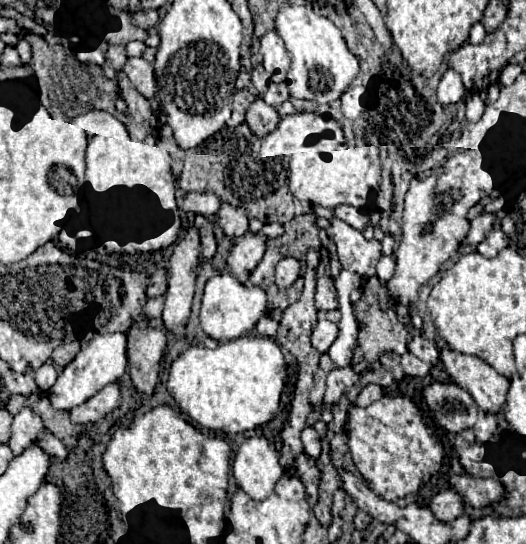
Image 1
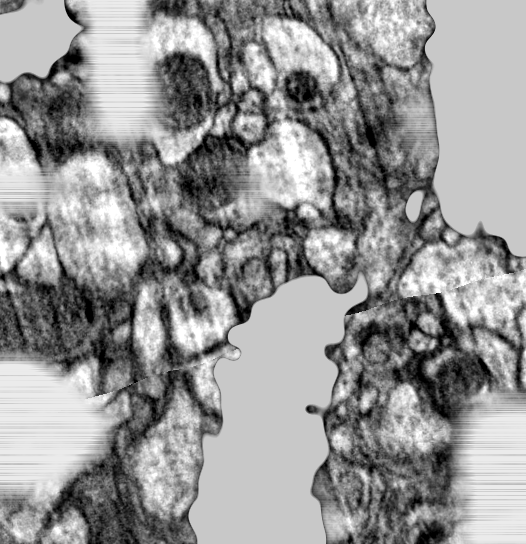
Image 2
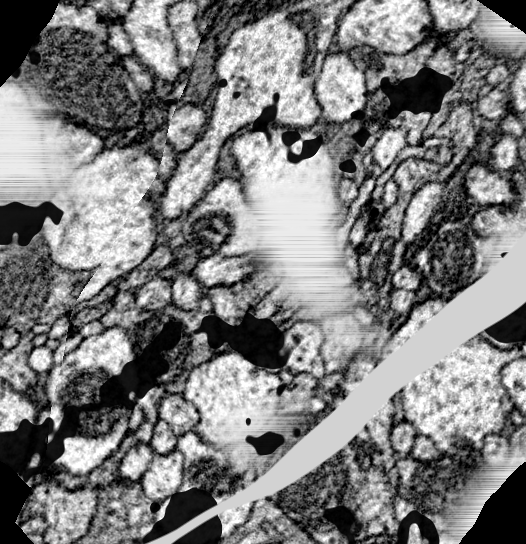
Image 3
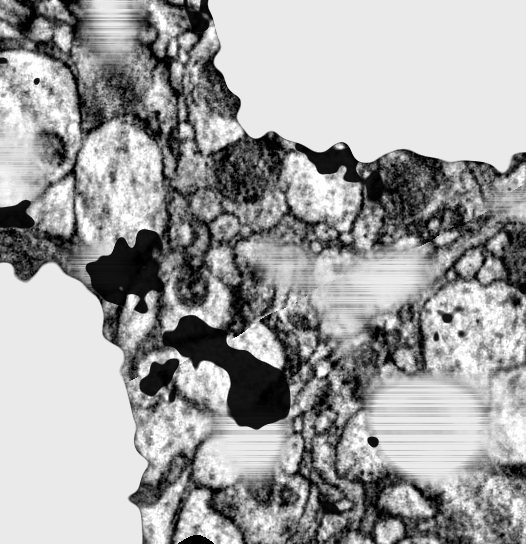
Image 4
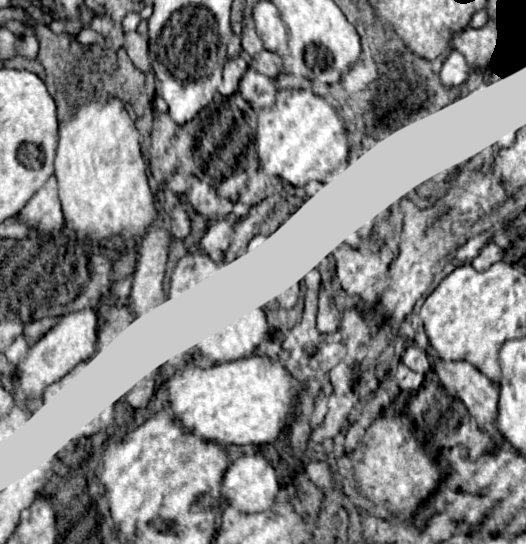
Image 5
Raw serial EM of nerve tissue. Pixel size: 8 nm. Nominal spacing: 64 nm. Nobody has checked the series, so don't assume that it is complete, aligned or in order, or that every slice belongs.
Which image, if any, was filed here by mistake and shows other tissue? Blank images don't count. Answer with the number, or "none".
none

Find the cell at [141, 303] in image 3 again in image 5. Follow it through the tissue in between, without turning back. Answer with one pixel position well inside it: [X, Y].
[203, 199]

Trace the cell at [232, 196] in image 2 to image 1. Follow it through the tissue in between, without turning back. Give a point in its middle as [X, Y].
[255, 176]

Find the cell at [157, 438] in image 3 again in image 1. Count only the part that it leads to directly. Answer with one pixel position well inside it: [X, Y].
[278, 94]

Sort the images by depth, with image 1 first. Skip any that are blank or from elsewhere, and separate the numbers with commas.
1, 5, 2, 4, 3

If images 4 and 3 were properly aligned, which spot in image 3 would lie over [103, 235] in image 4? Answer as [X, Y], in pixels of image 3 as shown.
[122, 170]

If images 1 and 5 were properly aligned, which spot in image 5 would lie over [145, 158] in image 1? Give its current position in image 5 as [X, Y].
[114, 133]

